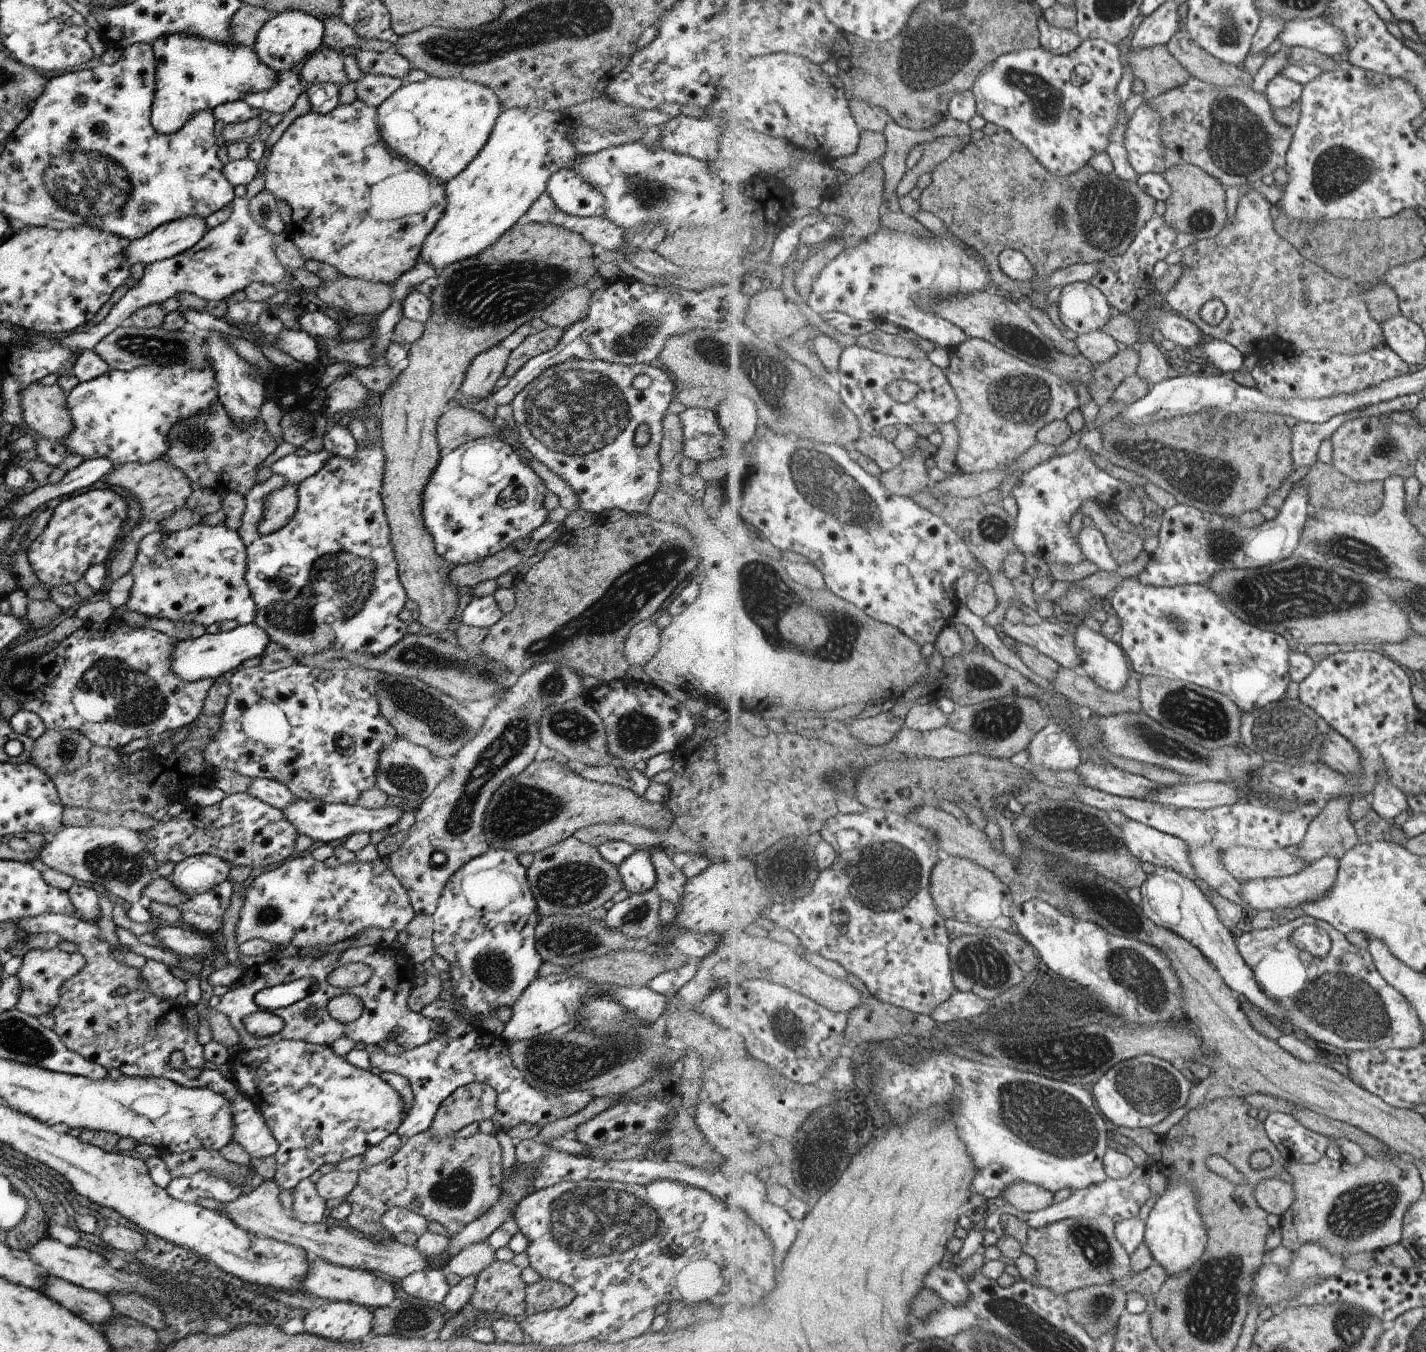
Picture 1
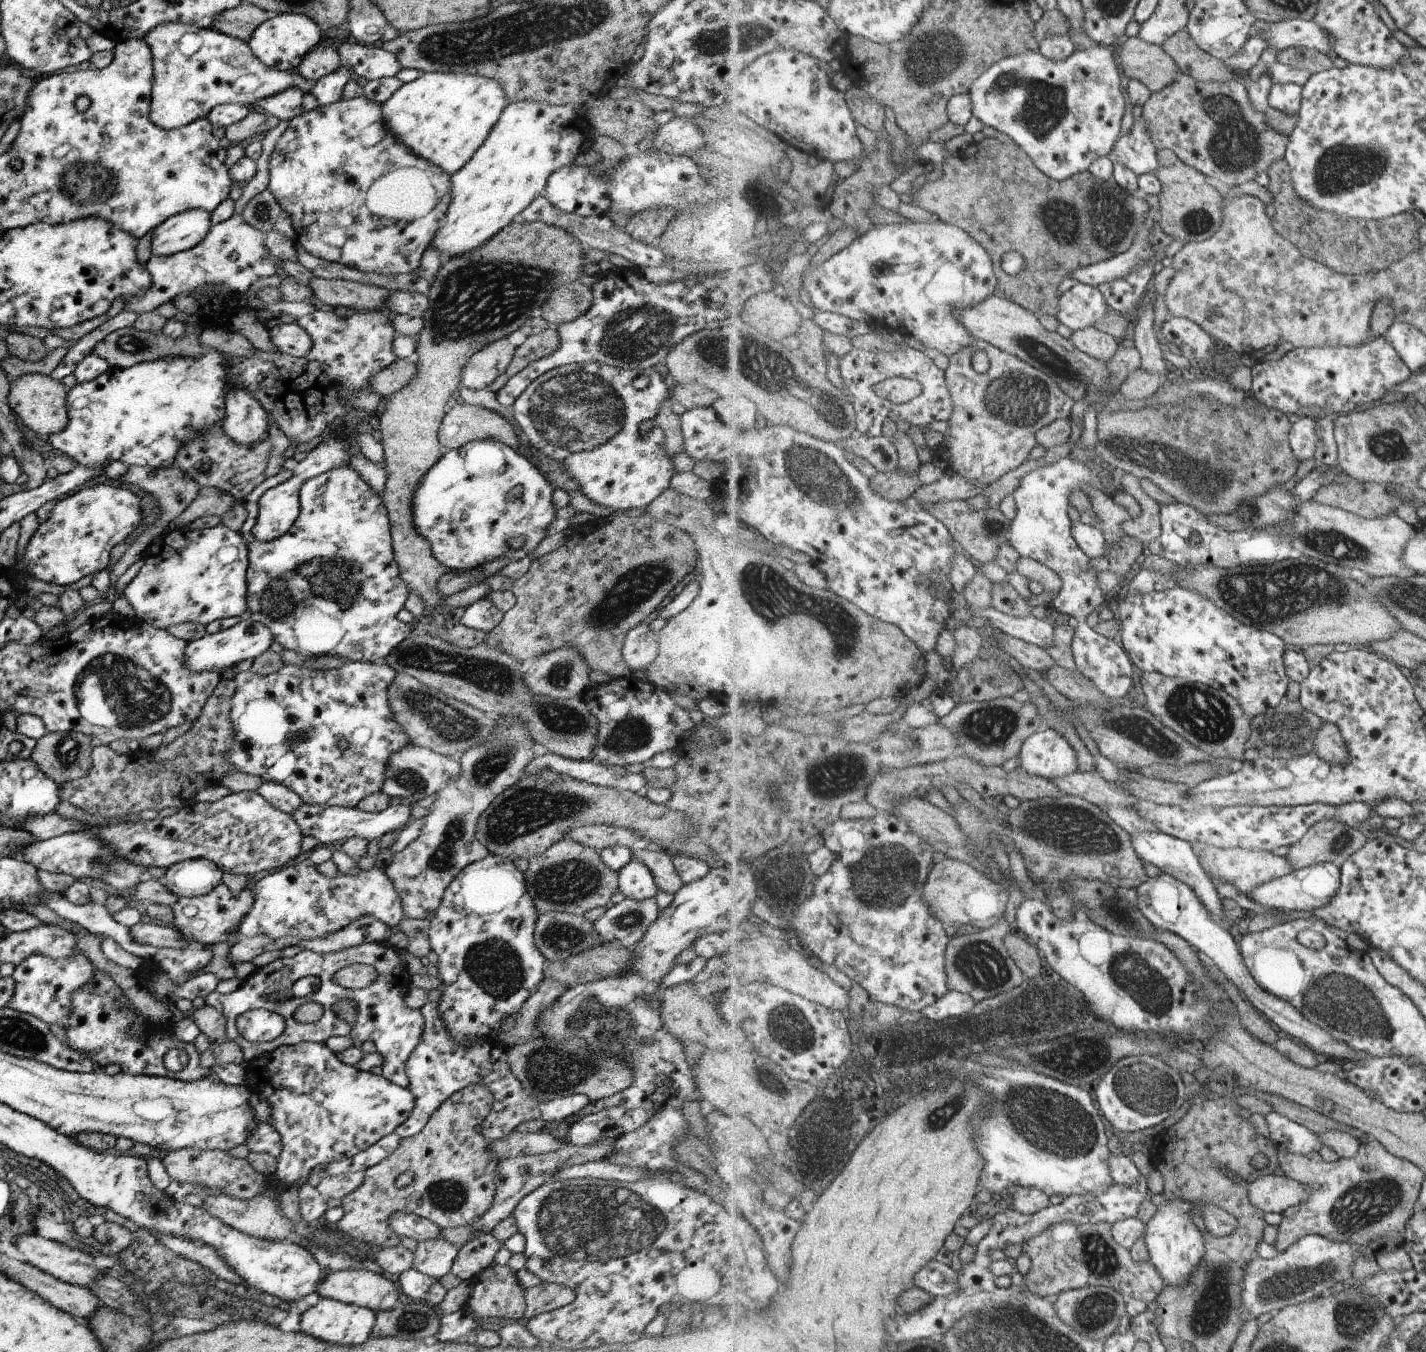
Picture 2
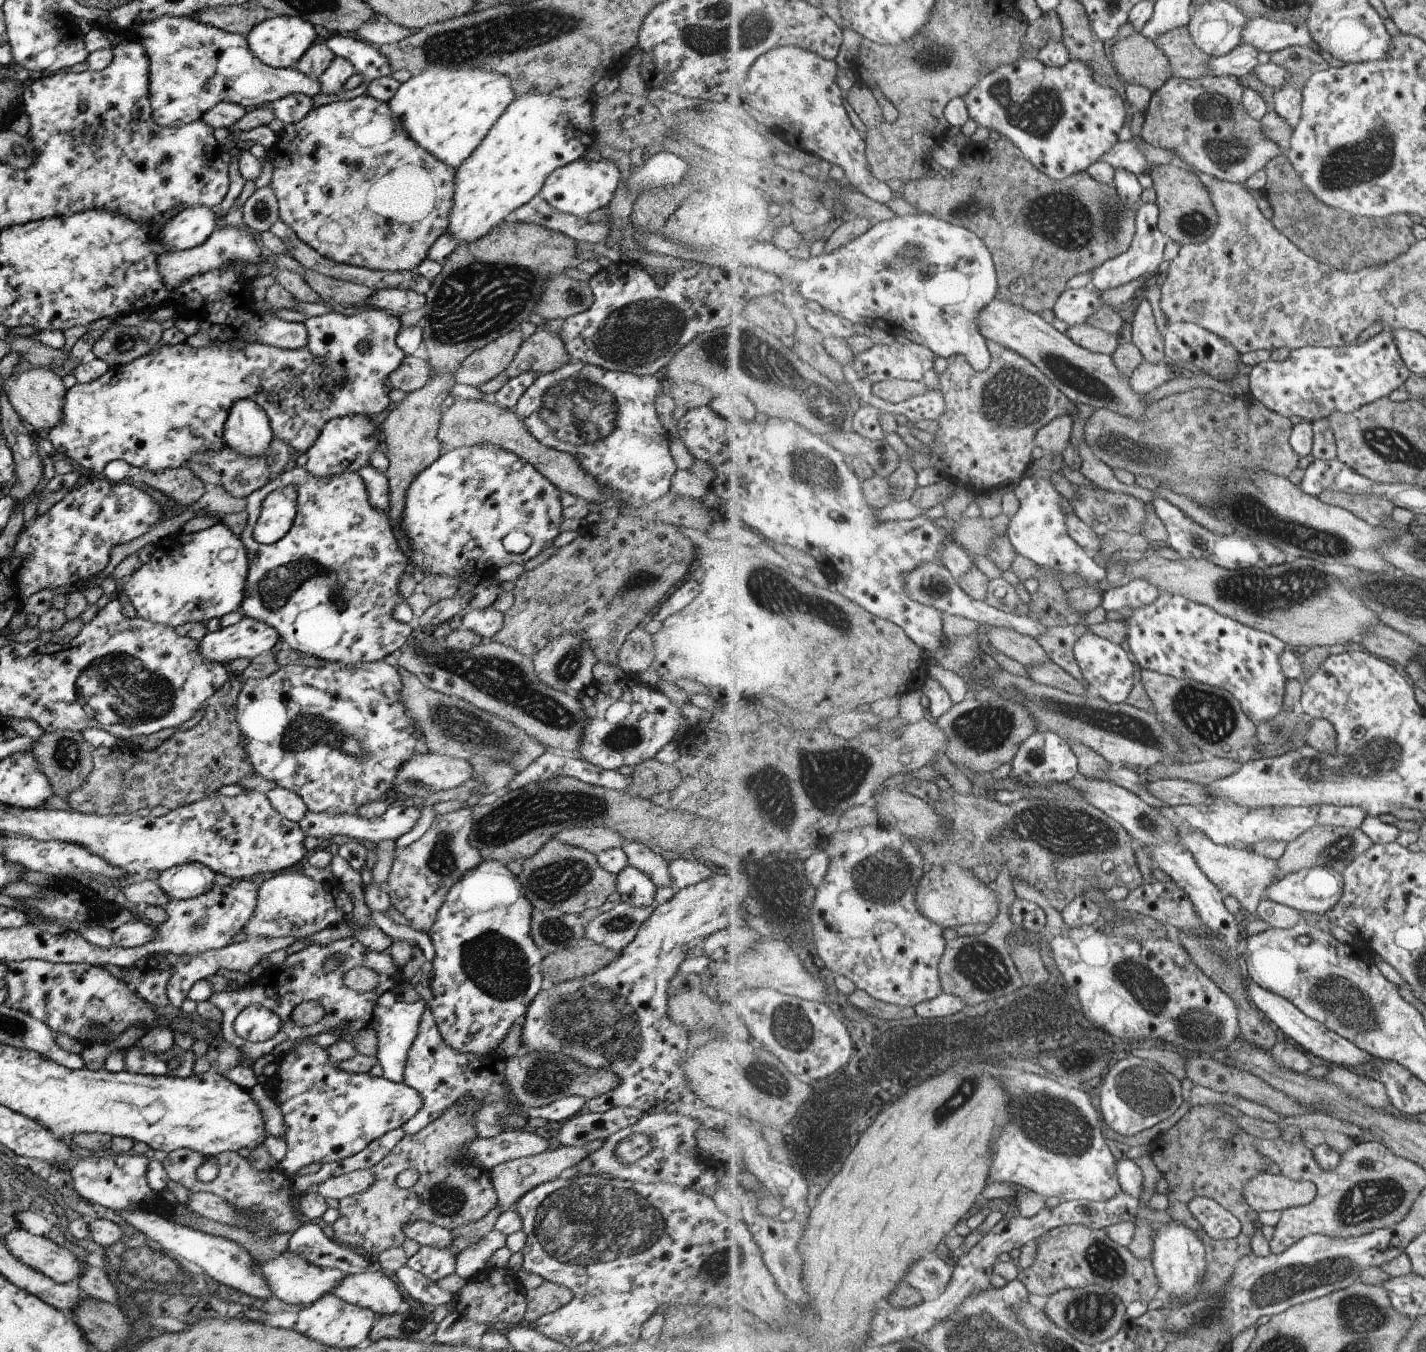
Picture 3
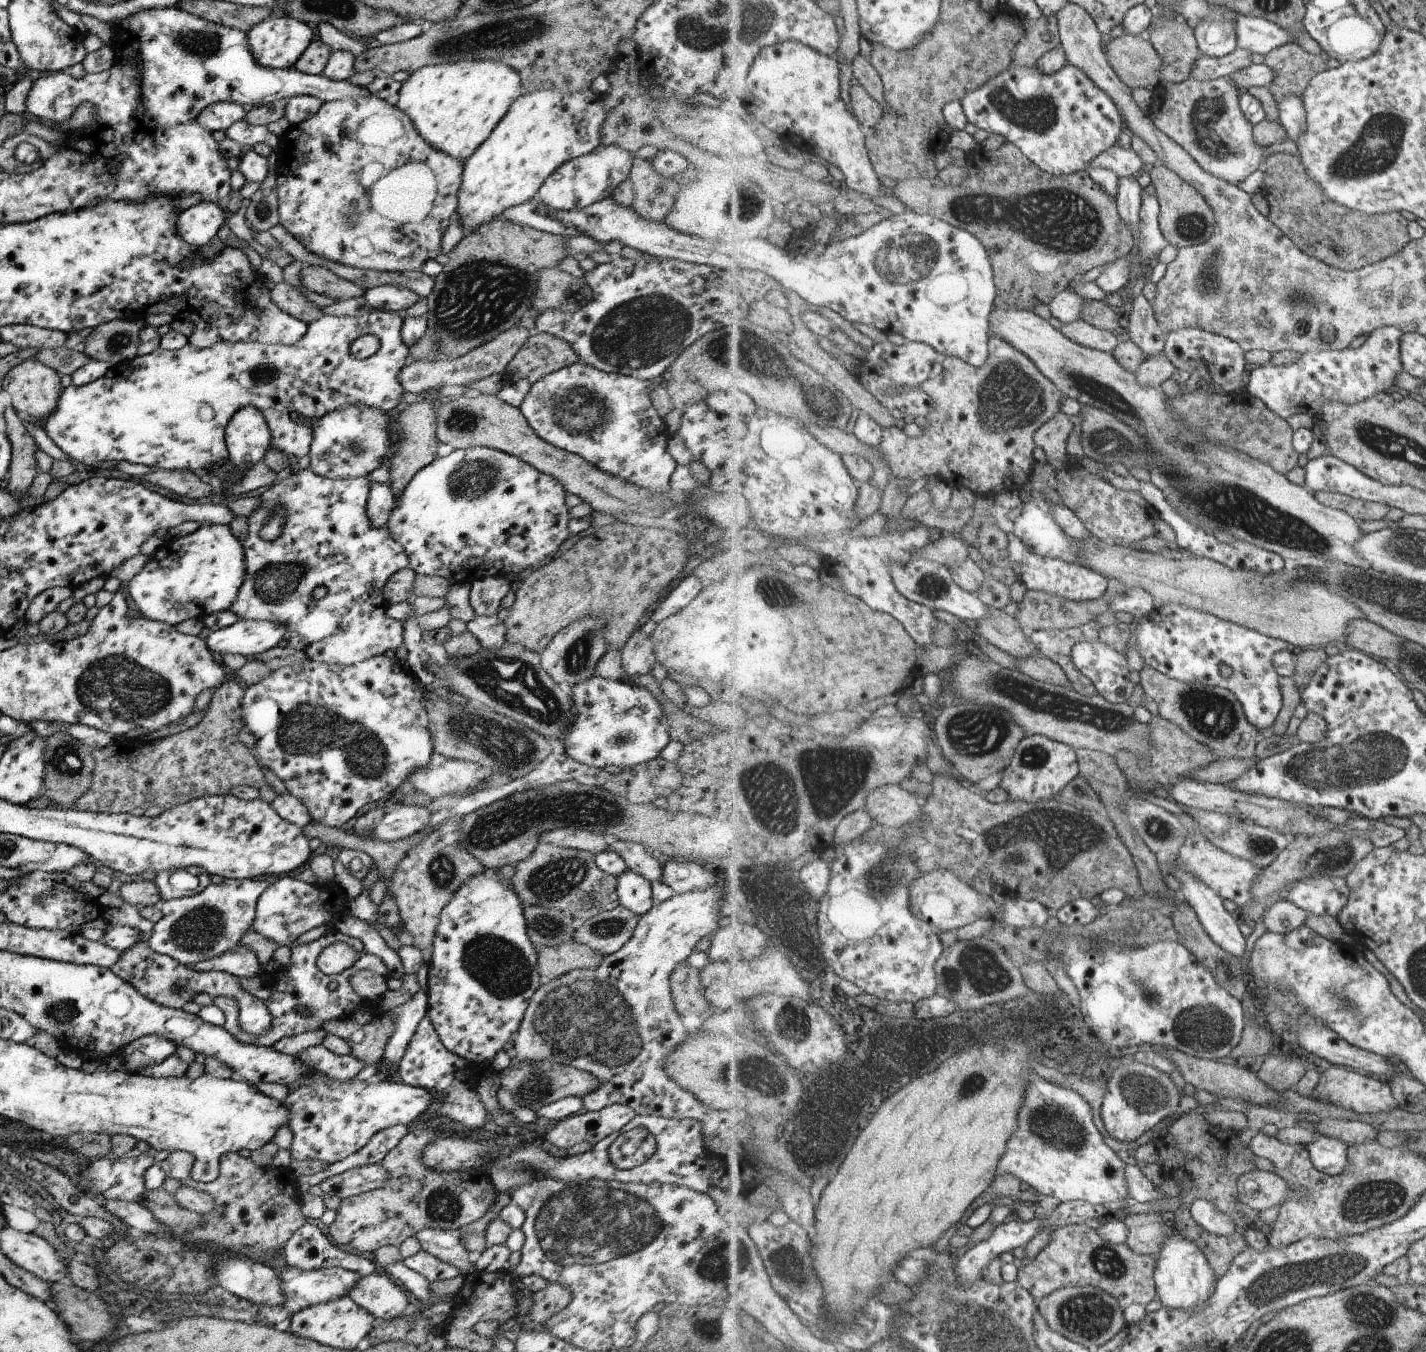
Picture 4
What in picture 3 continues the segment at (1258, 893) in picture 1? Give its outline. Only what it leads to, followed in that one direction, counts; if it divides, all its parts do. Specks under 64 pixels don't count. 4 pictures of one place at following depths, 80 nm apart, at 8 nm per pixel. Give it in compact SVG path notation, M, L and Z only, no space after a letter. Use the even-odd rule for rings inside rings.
M1319 865L1291 873L1274 885L1269 886L1266 889L1265 898L1286 904L1297 910L1307 910L1307 912L1325 915L1339 904L1339 901L1343 898L1344 888L1343 876L1340 872L1337 872L1333 867Z

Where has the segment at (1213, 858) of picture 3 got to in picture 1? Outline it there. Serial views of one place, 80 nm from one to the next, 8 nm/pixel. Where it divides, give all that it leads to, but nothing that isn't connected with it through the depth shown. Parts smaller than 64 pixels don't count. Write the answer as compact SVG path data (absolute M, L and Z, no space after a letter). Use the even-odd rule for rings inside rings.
M1236 846L1224 851L1221 858L1224 867L1233 873L1233 876L1239 880L1239 883L1268 877L1291 876L1299 874L1299 872L1303 872L1307 866L1311 866L1311 862L1307 862L1307 860L1303 860L1294 854L1287 854L1283 849L1268 851L1265 849Z

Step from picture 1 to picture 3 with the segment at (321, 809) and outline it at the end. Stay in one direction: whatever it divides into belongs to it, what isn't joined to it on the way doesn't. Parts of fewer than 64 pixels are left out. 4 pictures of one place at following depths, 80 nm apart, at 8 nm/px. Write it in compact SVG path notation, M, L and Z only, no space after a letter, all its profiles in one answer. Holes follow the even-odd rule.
M393 806L377 818L364 819L355 815L337 814L330 815L329 813L312 813L307 811L303 819L297 824L303 831L305 836L313 836L313 838L322 838L323 842L328 840L330 836L341 835L357 841L369 841L370 843L381 842L381 840L394 840L403 836L405 832L409 832L417 819L421 816L418 809L415 807Z

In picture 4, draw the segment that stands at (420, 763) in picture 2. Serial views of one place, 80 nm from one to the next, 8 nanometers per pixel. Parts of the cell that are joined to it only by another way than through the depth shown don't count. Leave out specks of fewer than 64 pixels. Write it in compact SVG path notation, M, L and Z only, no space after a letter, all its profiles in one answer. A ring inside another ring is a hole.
M438 756L434 762L415 771L405 781L410 782L415 791L432 799L453 792L463 794L475 790L489 775L490 772L480 764Z

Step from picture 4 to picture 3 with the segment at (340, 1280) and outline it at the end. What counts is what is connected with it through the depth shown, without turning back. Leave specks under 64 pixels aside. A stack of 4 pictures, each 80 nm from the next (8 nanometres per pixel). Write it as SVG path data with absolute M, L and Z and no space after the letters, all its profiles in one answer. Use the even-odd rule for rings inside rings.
M285 1250L277 1258L263 1260L261 1262L253 1260L253 1268L257 1274L265 1280L272 1298L282 1300L287 1304L311 1304L318 1298L332 1292L340 1280L347 1276L339 1269L322 1269L314 1264L307 1264L300 1256L292 1255Z

